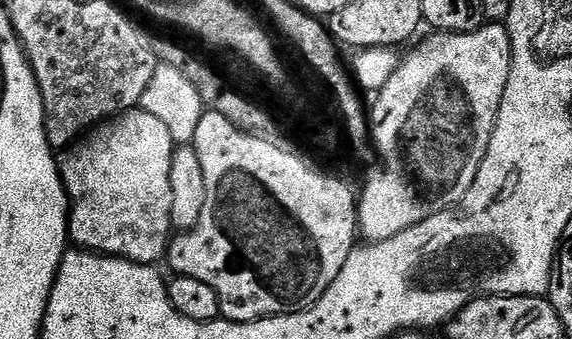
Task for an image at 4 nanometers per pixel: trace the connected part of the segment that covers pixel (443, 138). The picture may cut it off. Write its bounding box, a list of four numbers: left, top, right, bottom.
[357,23,511,243]

